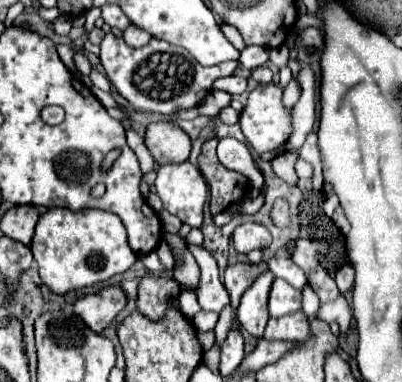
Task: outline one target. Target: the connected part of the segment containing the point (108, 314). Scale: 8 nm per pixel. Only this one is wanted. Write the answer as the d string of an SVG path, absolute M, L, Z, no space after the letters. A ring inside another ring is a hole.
M105 287L97 293L77 299L75 313L95 333L101 333L125 307L127 307L125 291L121 287Z

